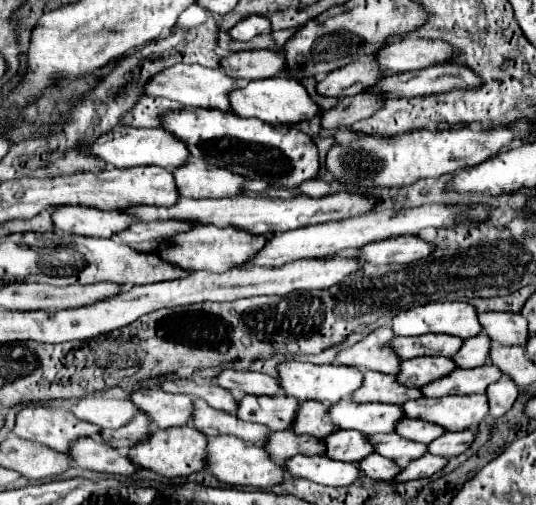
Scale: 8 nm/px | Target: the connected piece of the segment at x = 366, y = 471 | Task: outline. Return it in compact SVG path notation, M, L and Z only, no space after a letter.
M371 453L369 457L365 457L365 461L357 463L357 467L361 469L361 475L373 481L391 481L399 473L399 467L391 459L385 459L377 453Z

